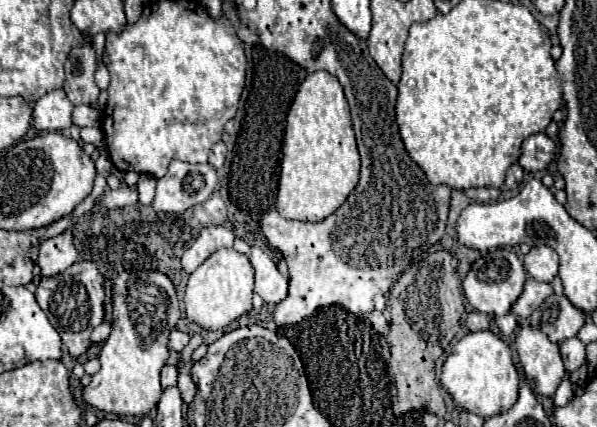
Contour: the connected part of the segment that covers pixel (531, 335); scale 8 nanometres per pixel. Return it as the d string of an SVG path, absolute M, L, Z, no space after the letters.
M523 321L515 341L515 349L519 353L525 377L533 383L535 395L553 397L565 377L559 345L549 341L545 333L533 329L527 321Z

